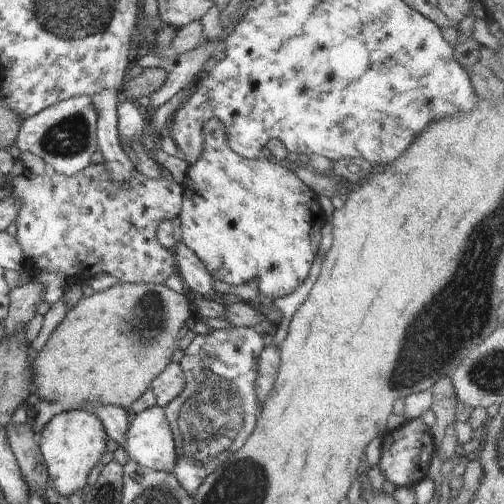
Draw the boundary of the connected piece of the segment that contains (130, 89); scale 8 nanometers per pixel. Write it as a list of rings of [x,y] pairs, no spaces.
[[[148,67],[124,86],[122,98],[133,102],[150,98],[166,82],[168,73],[160,67]]]

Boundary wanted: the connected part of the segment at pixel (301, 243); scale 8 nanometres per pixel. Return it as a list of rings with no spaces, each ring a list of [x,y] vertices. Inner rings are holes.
[[[212,118],[202,128],[202,136],[204,137],[204,148],[200,153],[200,158],[194,164],[189,165],[187,173],[184,177],[182,206],[179,214],[181,220],[182,229],[182,243],[184,243],[194,254],[197,254],[198,258],[202,260],[206,270],[210,272],[210,276],[214,280],[222,280],[226,284],[232,284],[233,286],[246,285],[251,282],[256,282],[256,286],[260,287],[260,293],[276,300],[276,298],[282,298],[288,294],[291,294],[296,290],[304,280],[308,277],[308,272],[312,267],[312,262],[318,254],[320,247],[320,239],[322,234],[320,230],[326,222],[326,216],[323,210],[320,208],[318,195],[296,176],[296,173],[292,170],[292,166],[284,167],[280,163],[272,160],[271,162],[263,157],[258,159],[248,159],[236,154],[234,150],[230,148],[228,143],[228,134],[226,133],[226,126],[218,120],[218,118]]]

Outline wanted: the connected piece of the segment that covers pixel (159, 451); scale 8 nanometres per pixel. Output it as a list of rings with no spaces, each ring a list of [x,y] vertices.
[[[156,404],[132,415],[123,448],[140,466],[172,473],[178,454],[164,408]]]

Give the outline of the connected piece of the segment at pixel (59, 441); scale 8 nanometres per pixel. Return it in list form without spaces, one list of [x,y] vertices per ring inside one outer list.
[[[83,409],[64,411],[54,415],[40,432],[39,448],[46,462],[49,478],[56,488],[60,499],[68,497],[77,490],[87,489],[86,478],[98,464],[108,448],[109,437],[102,422],[93,411]]]

